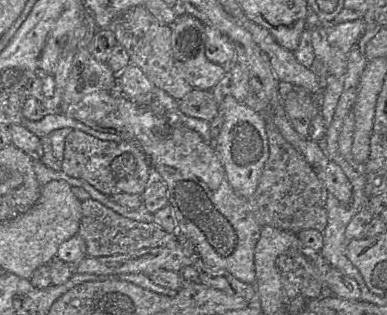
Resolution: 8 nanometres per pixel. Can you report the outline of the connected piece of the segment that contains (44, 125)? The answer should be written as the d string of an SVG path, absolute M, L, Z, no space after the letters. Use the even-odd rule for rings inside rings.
M49 112L39 120L25 119L22 124L40 138L49 135L52 131L58 128L70 127L71 129L82 130L101 140L123 140L121 135L116 132L104 132L102 130L95 129L94 127L91 127L84 122L69 117L61 112Z

